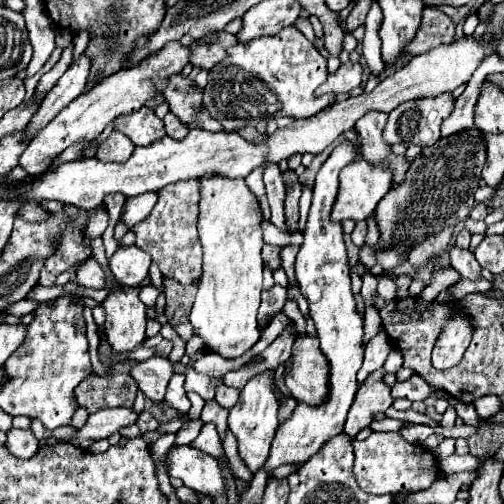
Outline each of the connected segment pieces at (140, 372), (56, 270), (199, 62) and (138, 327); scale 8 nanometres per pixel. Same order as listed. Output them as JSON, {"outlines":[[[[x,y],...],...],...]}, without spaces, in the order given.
{"outlines":[[[[151,357],[143,363],[137,363],[131,373],[141,387],[141,391],[157,404],[164,401],[169,379],[175,375],[175,363],[167,357]]],[[[67,227],[63,237],[61,237],[61,247],[55,251],[55,255],[47,257],[45,269],[53,275],[63,273],[77,261],[85,261],[91,255],[91,249],[81,245],[81,231],[73,231],[73,227]]],[[[221,31],[211,45],[199,43],[199,45],[193,49],[191,65],[209,71],[213,65],[217,65],[221,59],[225,59],[225,51],[227,51],[229,47],[233,47],[235,43],[237,43],[237,37],[235,37],[235,35]]],[[[119,287],[115,291],[111,291],[107,295],[107,299],[103,301],[105,307],[105,333],[107,333],[107,341],[109,345],[123,353],[123,351],[133,351],[137,345],[141,345],[141,341],[145,339],[145,303],[139,299],[139,291],[141,287]]]]}

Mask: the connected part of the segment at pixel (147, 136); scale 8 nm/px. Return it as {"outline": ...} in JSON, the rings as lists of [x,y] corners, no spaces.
{"outline":[[[141,107],[139,111],[117,117],[115,119],[115,129],[125,133],[135,145],[137,143],[151,145],[153,141],[165,137],[163,121],[149,107]]]}

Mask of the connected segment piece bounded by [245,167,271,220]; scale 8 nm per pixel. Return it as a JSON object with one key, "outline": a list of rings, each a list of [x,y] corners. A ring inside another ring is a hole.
{"outline":[[[259,167],[253,170],[247,177],[245,177],[245,181],[249,189],[255,194],[260,203],[263,217],[270,220],[271,212],[266,196],[265,186],[263,183],[263,172],[264,168]]]}

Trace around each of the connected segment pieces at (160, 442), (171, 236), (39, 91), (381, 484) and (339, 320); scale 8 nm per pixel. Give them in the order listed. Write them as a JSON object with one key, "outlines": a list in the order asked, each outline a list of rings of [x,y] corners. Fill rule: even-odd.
{"outlines":[[[[165,433],[165,435],[161,435],[161,437],[153,443],[153,457],[155,457],[155,459],[165,459],[165,453],[167,453],[167,449],[175,443],[175,437],[177,437],[177,433]]],[[[197,179],[179,181],[161,189],[159,201],[149,213],[149,217],[133,227],[135,237],[137,237],[135,245],[141,251],[151,255],[151,259],[157,263],[157,267],[161,269],[165,277],[171,277],[183,285],[189,285],[193,279],[201,275],[201,243],[195,231],[197,209],[193,207],[197,203],[197,193],[199,193],[197,189],[199,189]]],[[[69,45],[63,51],[63,55],[61,55],[57,64],[41,77],[34,92],[37,99],[42,99],[53,88],[63,73],[69,69],[69,63],[71,63],[71,57],[73,57],[71,53],[73,53],[73,45]]],[[[371,433],[365,441],[355,441],[353,447],[355,447],[353,475],[359,487],[367,493],[421,491],[431,487],[441,473],[437,457],[419,443],[407,443],[401,437],[401,433]],[[423,453],[429,457],[425,467],[423,467]]],[[[343,141],[333,149],[329,159],[323,163],[315,177],[313,185],[313,201],[309,209],[309,217],[303,231],[303,245],[297,253],[295,271],[301,287],[301,295],[309,303],[309,315],[315,321],[321,351],[329,359],[331,375],[329,375],[329,399],[321,407],[309,407],[299,403],[289,421],[279,425],[277,435],[271,443],[269,459],[265,461],[265,471],[273,471],[281,465],[303,465],[311,459],[333,435],[343,433],[343,425],[351,407],[351,399],[357,393],[357,371],[363,363],[363,317],[357,311],[357,303],[351,291],[351,275],[349,275],[349,259],[343,241],[341,223],[333,223],[329,219],[329,211],[333,209],[333,201],[339,191],[339,171],[349,165],[359,155],[357,147],[349,141]]]]}

